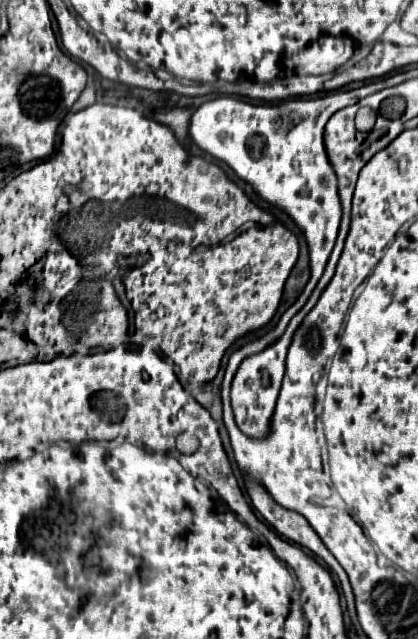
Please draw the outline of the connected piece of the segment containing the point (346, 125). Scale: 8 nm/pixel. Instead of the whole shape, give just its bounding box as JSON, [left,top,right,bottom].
[326,89,402,221]

